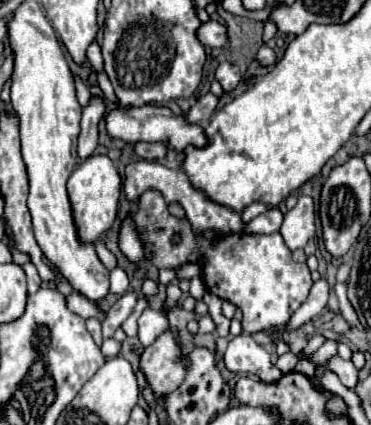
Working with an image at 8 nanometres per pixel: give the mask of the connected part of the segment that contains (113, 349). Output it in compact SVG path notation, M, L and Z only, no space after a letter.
M104 339L104 343L102 343L101 352L104 357L108 357L108 359L112 359L112 357L116 357L118 353L120 353L120 347L122 347L122 343L120 341L116 341L116 339Z

